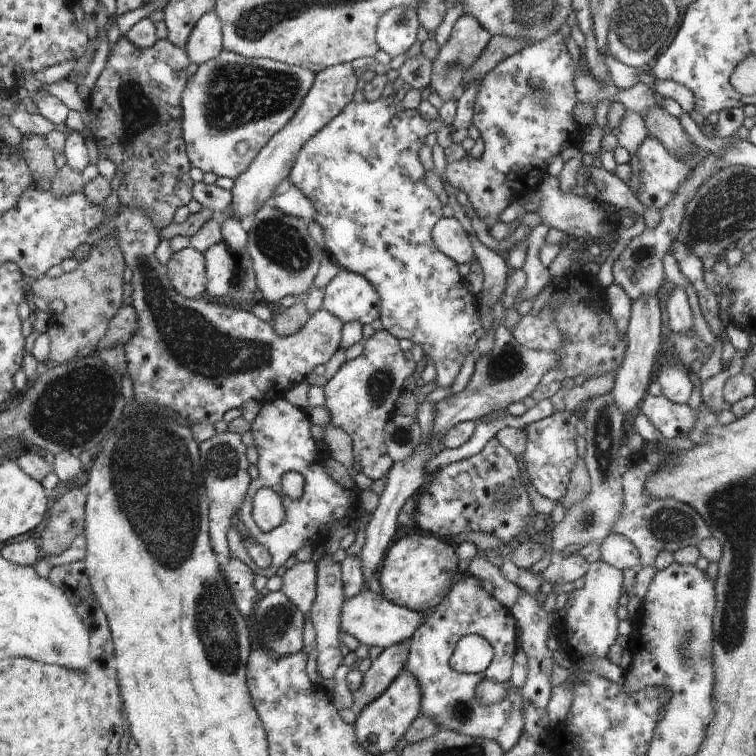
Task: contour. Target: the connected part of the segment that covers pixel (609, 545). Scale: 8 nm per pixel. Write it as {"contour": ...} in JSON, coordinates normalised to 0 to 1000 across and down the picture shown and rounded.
{"contour":[[[823,706],[804,708],[795,720],[795,741],[820,753],[845,751],[845,730]]]}

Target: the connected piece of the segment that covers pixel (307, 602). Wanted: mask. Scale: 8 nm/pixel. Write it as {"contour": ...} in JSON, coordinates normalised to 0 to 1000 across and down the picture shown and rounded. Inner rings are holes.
{"contour":[[[394,742],[372,763],[372,782],[402,811],[411,807],[419,774],[419,749],[413,742]]]}

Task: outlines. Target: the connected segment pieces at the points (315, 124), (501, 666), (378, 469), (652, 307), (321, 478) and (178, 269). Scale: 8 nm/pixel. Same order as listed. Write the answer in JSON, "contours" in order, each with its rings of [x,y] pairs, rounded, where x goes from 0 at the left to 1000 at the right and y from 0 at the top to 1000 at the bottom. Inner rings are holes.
{"contours":[[[[452,83],[417,97],[414,112],[401,128],[399,138],[388,157],[357,183],[352,193],[348,193],[336,208],[331,220],[310,237],[310,245],[304,251],[306,283],[310,291],[319,295],[328,286],[336,286],[347,271],[357,267],[365,258],[366,249],[381,235],[402,189],[426,172],[426,168],[437,164],[437,160],[467,134],[466,128],[474,111],[468,94],[466,83]]],[[[615,758],[604,765],[604,769],[595,779],[593,788],[582,796],[577,804],[561,813],[558,825],[544,841],[544,853],[540,864],[540,873],[536,884],[540,885],[553,898],[558,909],[558,937],[560,946],[571,948],[585,963],[606,967],[612,972],[623,975],[640,975],[656,980],[664,992],[671,996],[685,981],[690,971],[692,958],[692,921],[688,919],[688,910],[675,909],[667,926],[649,931],[636,933],[630,926],[630,907],[636,899],[648,898],[656,902],[672,902],[676,896],[676,884],[685,860],[683,848],[683,835],[685,832],[683,819],[673,806],[667,803],[656,791],[643,783],[636,774],[636,769],[622,759]],[[616,840],[636,840],[640,847],[648,851],[652,857],[652,872],[643,886],[634,890],[611,890],[599,880],[602,857],[604,849]]],[[[497,438],[492,447],[484,448],[481,463],[476,471],[458,478],[444,495],[427,511],[431,532],[427,538],[435,548],[435,560],[452,566],[466,581],[467,604],[476,615],[476,631],[487,631],[489,635],[500,635],[512,630],[520,608],[513,601],[509,589],[509,566],[512,558],[521,550],[524,530],[534,517],[532,507],[542,495],[549,495],[552,480],[537,476],[532,460],[528,456],[528,444],[513,438]]],[[[852,390],[848,396],[835,399],[835,419],[829,434],[829,462],[824,480],[813,495],[812,512],[808,516],[816,536],[821,544],[836,545],[844,532],[851,529],[856,520],[860,507],[860,492],[862,484],[870,474],[870,463],[874,455],[874,447],[878,442],[876,437],[876,415],[870,403],[868,390]]],[[[369,526],[358,529],[357,532],[351,532],[347,534],[343,542],[341,550],[332,558],[332,571],[336,578],[336,593],[341,598],[340,619],[343,622],[343,630],[339,634],[333,634],[329,640],[329,647],[327,648],[327,655],[320,663],[319,671],[313,675],[313,685],[317,688],[319,694],[325,698],[323,704],[317,704],[317,698],[304,697],[300,704],[300,718],[304,726],[304,738],[313,738],[319,741],[333,753],[333,757],[340,761],[362,763],[365,762],[365,755],[370,749],[376,747],[378,741],[384,735],[389,735],[397,724],[405,720],[406,714],[410,714],[411,722],[419,724],[433,714],[434,700],[443,688],[450,685],[460,684],[458,676],[466,673],[471,667],[475,667],[472,661],[468,661],[468,656],[463,656],[463,648],[454,647],[447,642],[433,626],[429,619],[429,601],[423,595],[418,595],[418,585],[410,575],[410,561],[406,548],[396,540],[392,540],[381,528]],[[389,623],[394,624],[402,631],[403,639],[401,643],[401,652],[397,659],[385,660],[373,646],[372,635],[373,630],[380,624]],[[354,644],[360,646],[368,656],[373,660],[376,675],[378,679],[378,688],[365,700],[349,704],[336,688],[335,684],[335,659],[341,647]],[[333,713],[335,716],[341,716],[348,720],[357,730],[360,737],[358,747],[353,753],[344,751],[328,733],[325,724],[323,722],[323,716]]],[[[251,325],[231,333],[220,352],[226,377],[246,394],[274,389],[270,337]]]]}

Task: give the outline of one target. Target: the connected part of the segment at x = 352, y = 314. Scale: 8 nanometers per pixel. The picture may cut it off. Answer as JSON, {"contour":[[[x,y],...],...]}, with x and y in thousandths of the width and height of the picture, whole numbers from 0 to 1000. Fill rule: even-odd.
{"contour":[[[451,354],[433,376],[425,407],[443,415],[452,422],[452,426],[474,425],[480,430],[489,430],[503,418],[501,389],[497,380],[488,370],[484,370],[483,365]]]}

